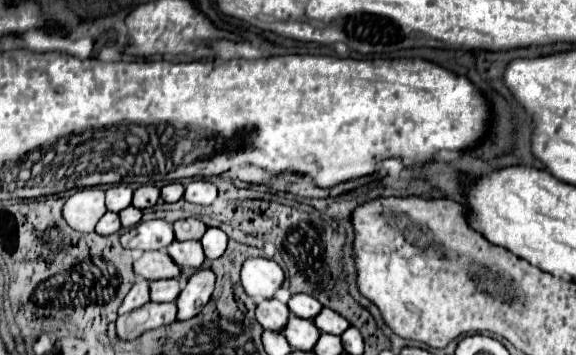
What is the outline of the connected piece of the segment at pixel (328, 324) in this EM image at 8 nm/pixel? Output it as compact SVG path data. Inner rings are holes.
M323 309L315 319L313 319L315 327L321 331L321 333L333 333L333 335L341 335L349 323L335 311L331 309Z

